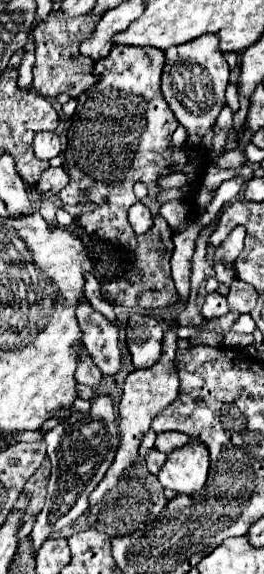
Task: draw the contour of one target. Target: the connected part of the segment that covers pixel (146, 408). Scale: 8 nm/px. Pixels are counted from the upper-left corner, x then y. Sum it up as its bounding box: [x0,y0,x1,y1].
[90,325,178,505]

